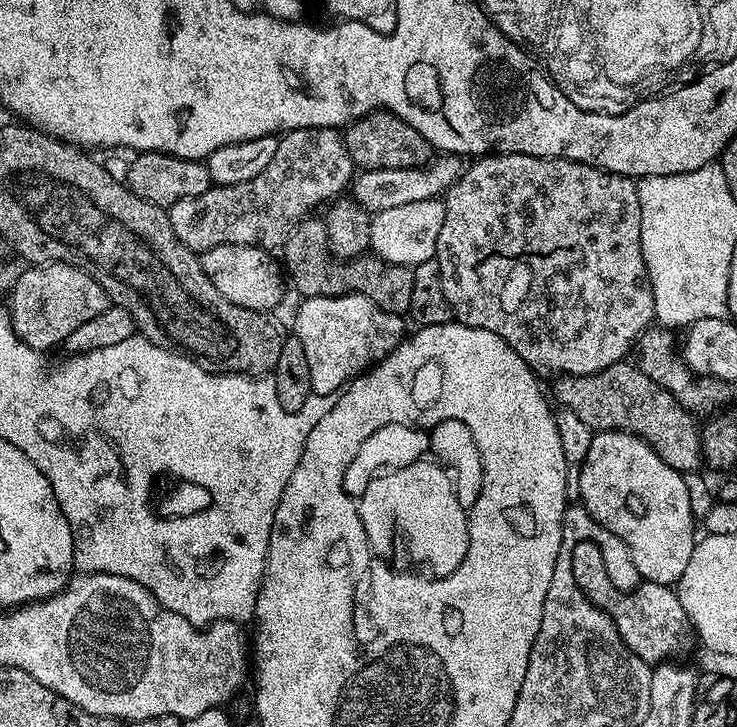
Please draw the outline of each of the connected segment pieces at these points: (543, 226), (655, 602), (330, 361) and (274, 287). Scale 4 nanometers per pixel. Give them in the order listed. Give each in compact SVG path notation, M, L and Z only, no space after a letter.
M501 152L473 159L465 167L464 173L458 178L458 182L454 182L452 189L443 197L444 221L442 222L442 230L438 233L438 246L436 247L436 255L434 257L440 267L442 290L446 294L446 302L450 302L453 317L459 323L466 326L490 330L490 334L494 334L497 341L509 344L532 367L533 372L539 374L541 377L548 376L551 372L556 372L555 374L559 374L560 376L598 375L598 373L606 370L608 366L623 361L628 356L627 352L631 348L633 351L634 345L639 341L640 335L648 331L656 315L656 311L654 310L654 294L650 286L646 262L642 258L642 210L638 206L638 190L636 186L637 181L631 176L623 176L617 172L606 172L603 168L595 168L577 160L561 160L559 156L531 156L530 154L518 154L517 152Z
M578 542L578 546L574 546L574 552L570 554L570 570L574 570L574 582L578 582L582 594L586 594L589 605L593 609L605 612L610 622L614 622L622 642L626 642L626 646L630 646L630 650L634 650L634 654L638 654L642 662L655 666L679 657L676 655L683 650L688 636L690 640L690 625L686 610L682 610L682 602L678 602L676 597L675 587L647 582L642 582L631 590L622 590L614 586L614 582L606 574L606 562L602 562L602 550L598 550L595 542Z
M312 294L296 312L294 334L306 350L310 382L315 395L339 393L379 360L385 360L406 338L403 315L387 312L365 296Z
M238 243L211 247L199 255L203 272L217 287L218 292L235 305L245 306L255 312L275 311L274 308L284 296L286 280L279 261L271 256L273 255L265 248Z

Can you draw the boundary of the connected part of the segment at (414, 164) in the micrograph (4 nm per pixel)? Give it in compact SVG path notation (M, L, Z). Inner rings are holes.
M373 110L358 118L353 124L343 129L344 145L350 154L353 165L357 169L370 170L398 170L399 168L423 168L432 163L434 149L414 126L402 122L392 112Z

